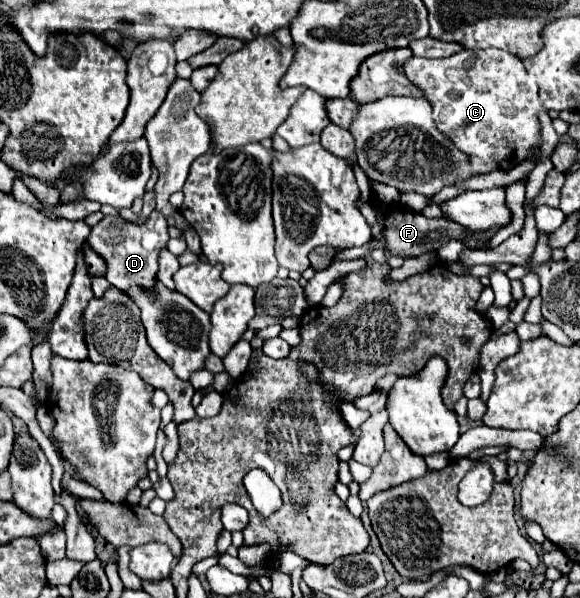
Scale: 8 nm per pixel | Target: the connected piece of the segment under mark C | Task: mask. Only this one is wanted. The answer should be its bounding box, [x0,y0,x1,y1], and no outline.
[404,48,549,174]

